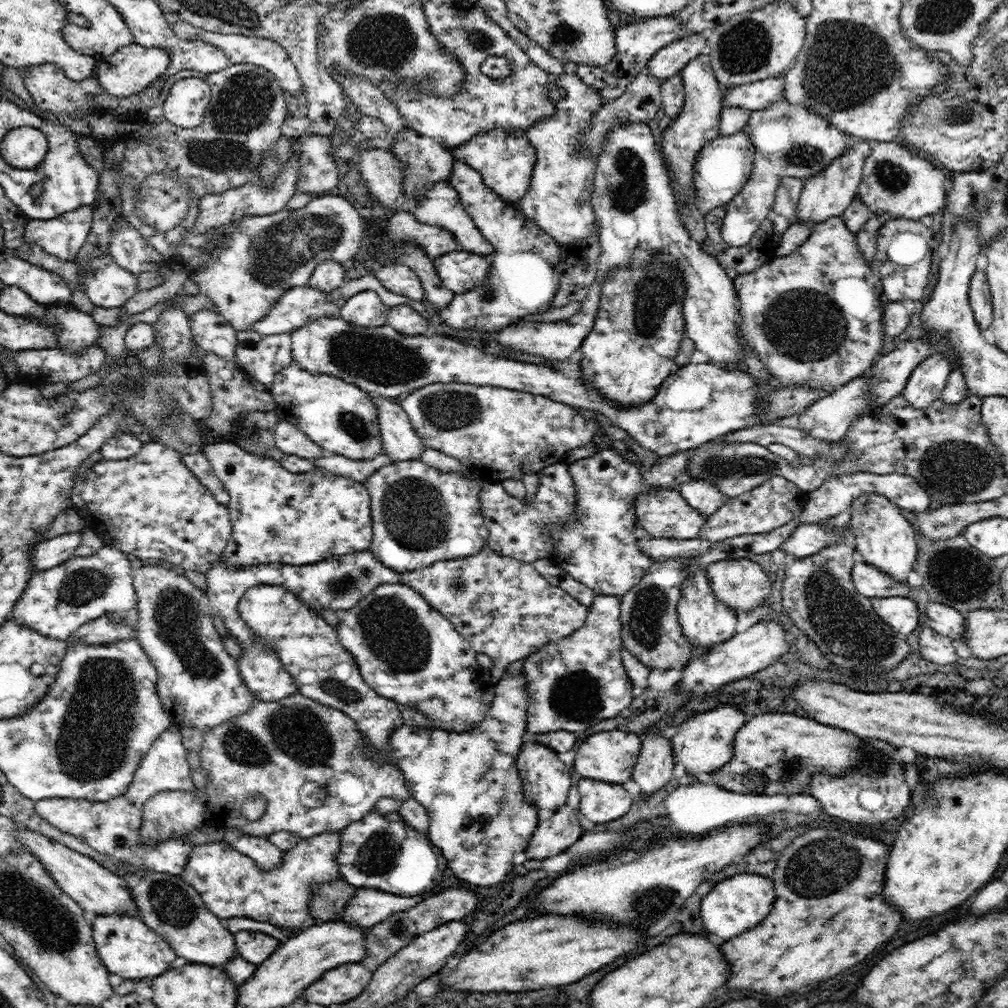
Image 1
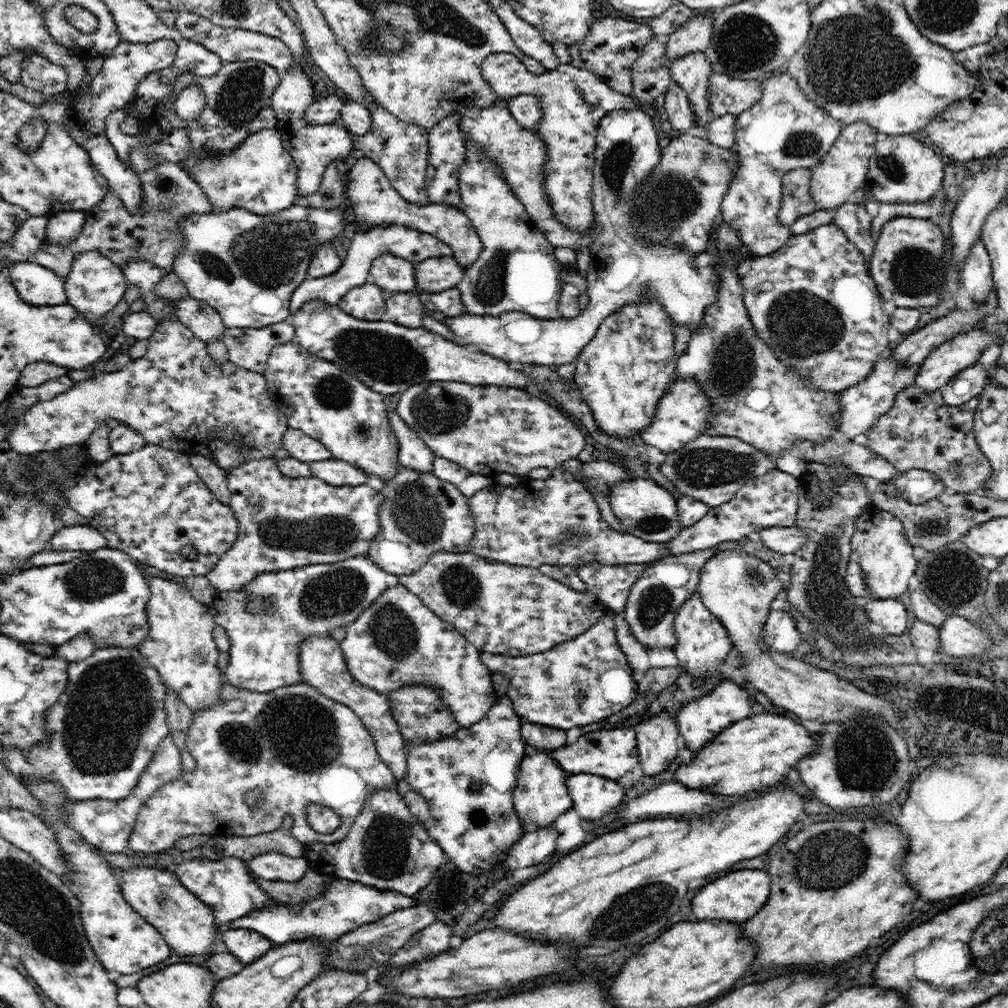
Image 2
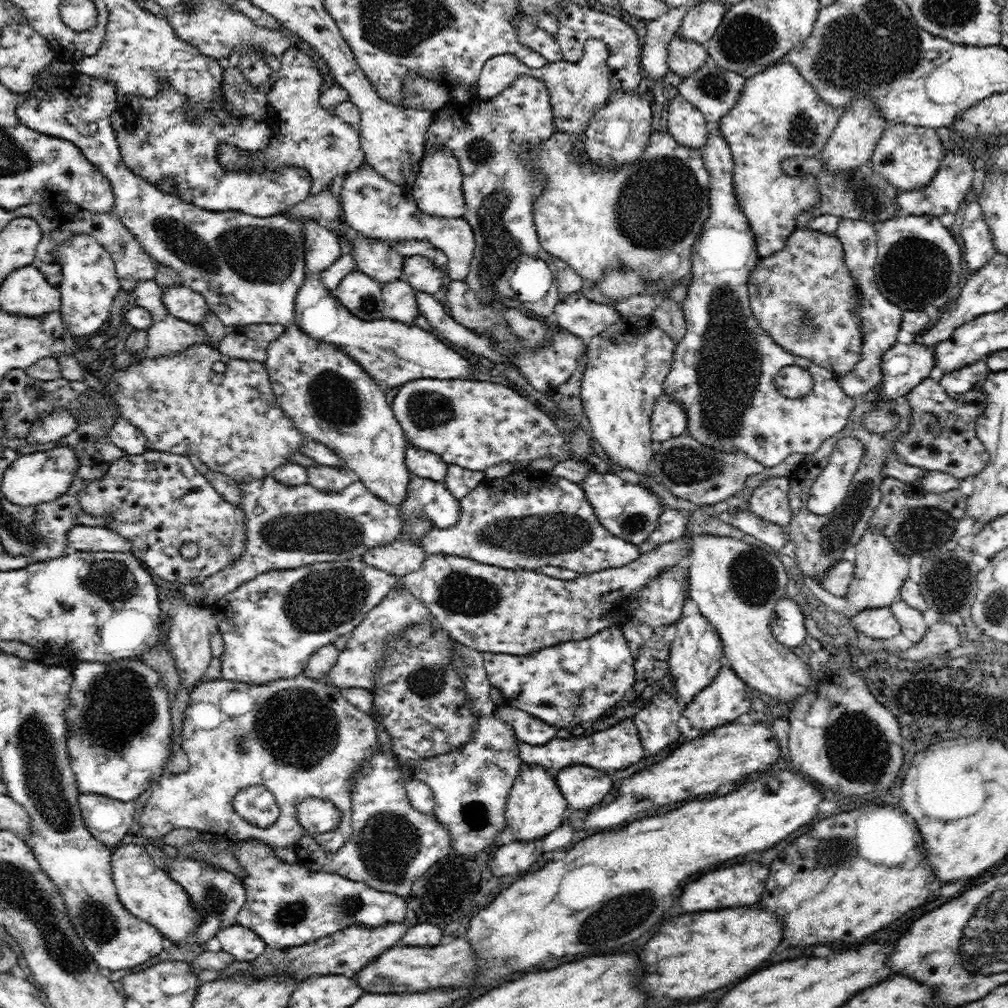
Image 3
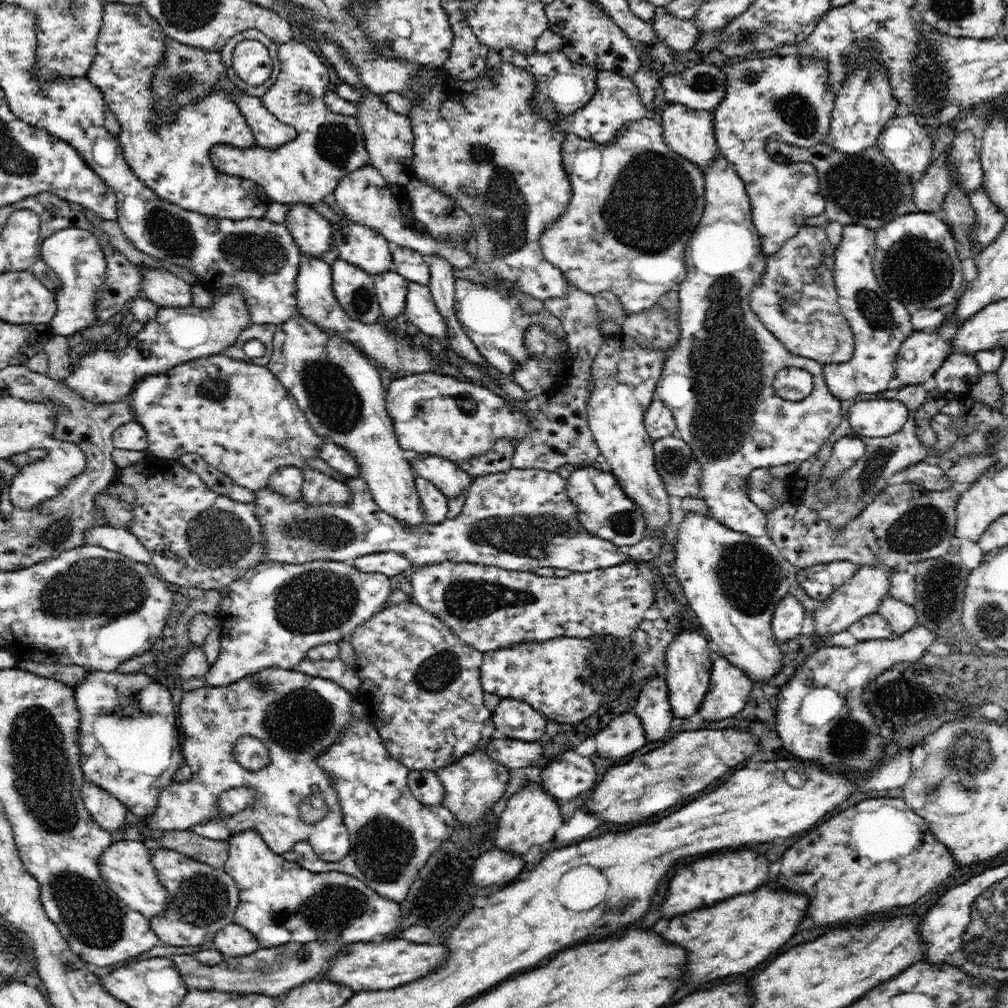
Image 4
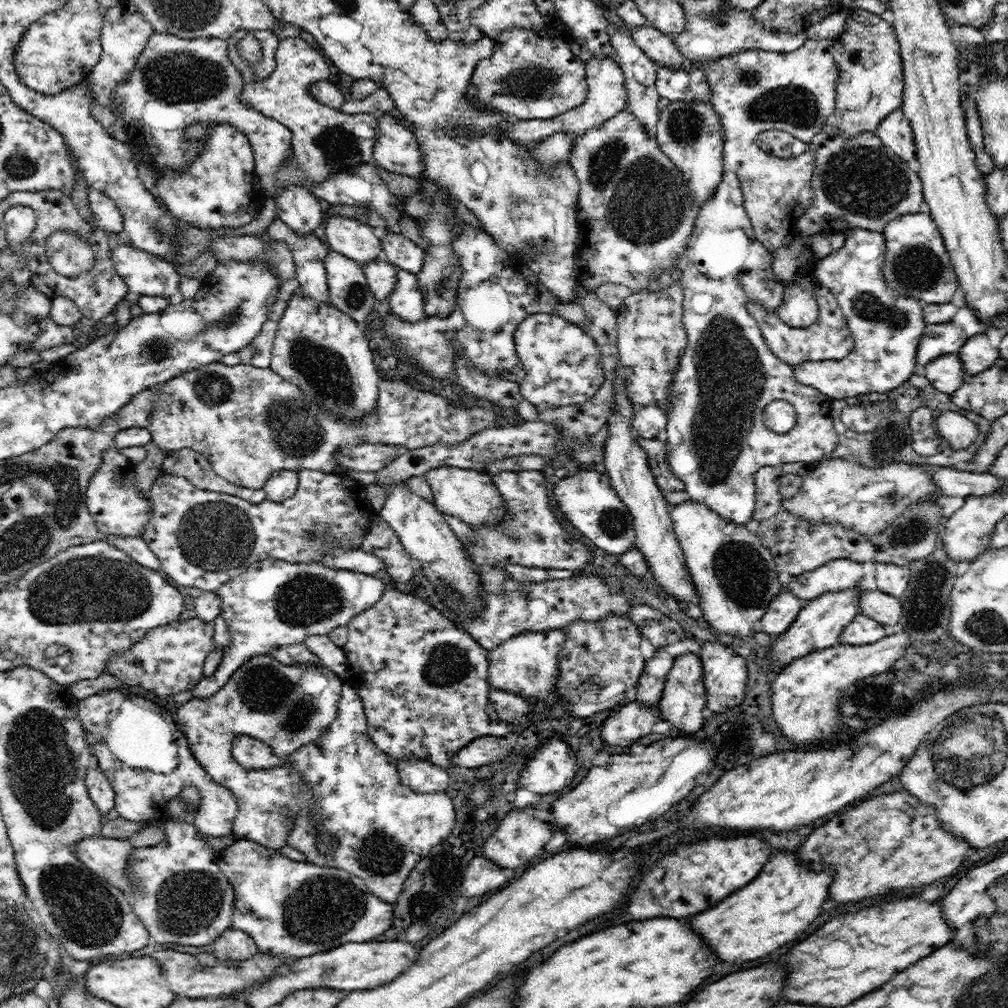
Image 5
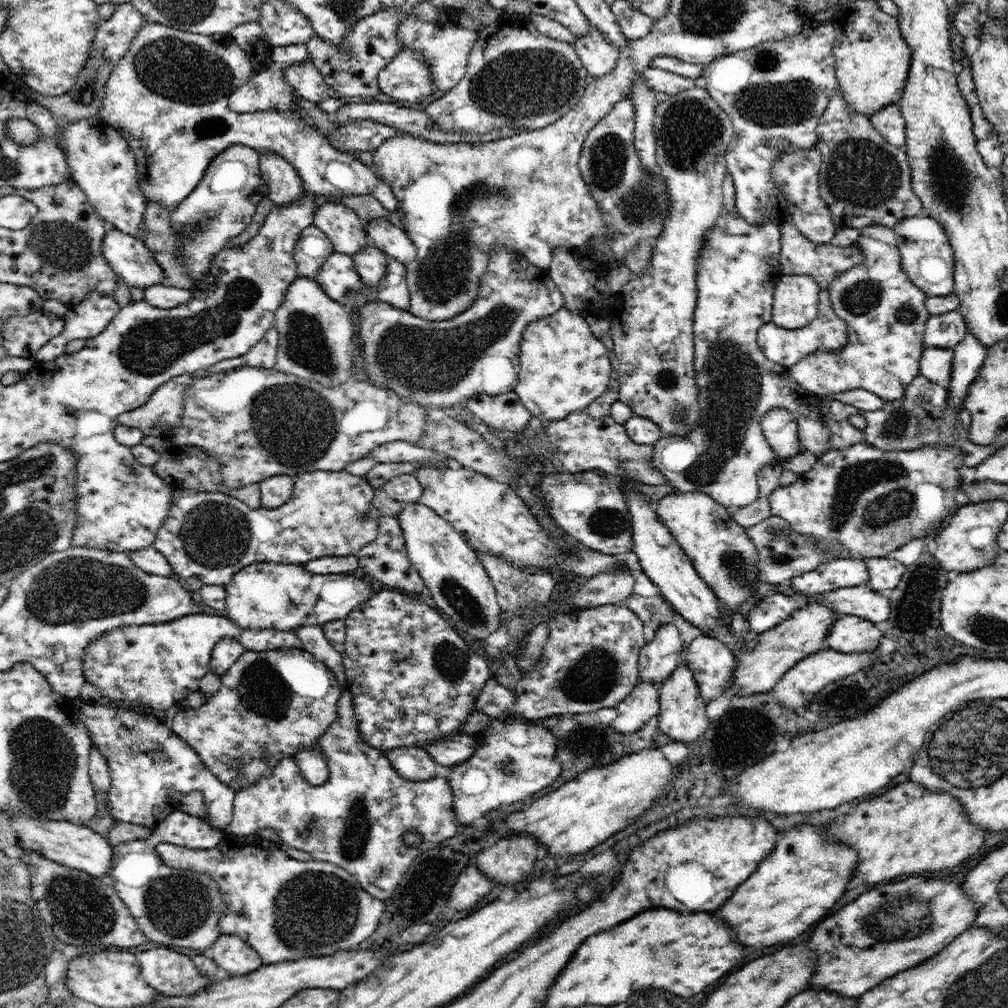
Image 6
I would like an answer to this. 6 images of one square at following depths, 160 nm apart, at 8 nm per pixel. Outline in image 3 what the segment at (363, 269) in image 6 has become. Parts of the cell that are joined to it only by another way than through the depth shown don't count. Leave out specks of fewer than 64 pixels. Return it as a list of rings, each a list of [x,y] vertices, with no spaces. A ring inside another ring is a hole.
[[[404,278],[382,283],[383,318],[412,325],[418,318],[416,290]]]

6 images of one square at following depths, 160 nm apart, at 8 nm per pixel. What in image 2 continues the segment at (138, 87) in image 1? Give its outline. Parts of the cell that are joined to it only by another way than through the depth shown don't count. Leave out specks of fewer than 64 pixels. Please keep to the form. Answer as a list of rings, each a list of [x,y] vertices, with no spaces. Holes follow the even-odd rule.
[[[160,39],[150,44],[136,44],[121,40],[118,46],[104,58],[100,72],[92,80],[87,91],[83,94],[78,92],[74,96],[77,106],[75,109],[69,109],[65,116],[64,127],[68,129],[72,139],[88,152],[92,164],[107,178],[112,193],[122,200],[124,207],[132,216],[140,212],[143,201],[142,183],[137,172],[118,159],[114,146],[108,141],[105,133],[106,118],[112,112],[123,109],[130,102],[140,82],[143,82],[148,74],[160,72],[172,66],[176,50],[178,50],[178,45],[170,39]]]

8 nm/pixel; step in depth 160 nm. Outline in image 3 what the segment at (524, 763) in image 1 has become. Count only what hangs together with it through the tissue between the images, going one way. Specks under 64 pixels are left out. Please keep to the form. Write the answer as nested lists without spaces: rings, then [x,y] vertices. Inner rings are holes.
[[[540,765],[527,766],[519,772],[508,795],[506,828],[514,832],[516,841],[530,842],[540,840],[564,823],[564,810],[568,803],[560,792],[556,777],[546,773],[546,767]]]

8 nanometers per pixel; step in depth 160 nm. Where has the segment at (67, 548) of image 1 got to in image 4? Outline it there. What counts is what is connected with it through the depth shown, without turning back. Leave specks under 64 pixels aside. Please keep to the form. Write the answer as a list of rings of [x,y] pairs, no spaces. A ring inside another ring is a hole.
[[[96,524],[86,531],[85,544],[102,546],[108,550],[119,552],[135,562],[143,564],[152,562],[152,555],[148,549],[135,534],[124,527]]]

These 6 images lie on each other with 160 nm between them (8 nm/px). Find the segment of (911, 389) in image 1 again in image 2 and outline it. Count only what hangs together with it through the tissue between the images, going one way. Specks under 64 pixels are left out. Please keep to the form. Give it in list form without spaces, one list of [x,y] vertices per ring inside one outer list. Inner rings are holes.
[[[973,329],[956,334],[933,350],[919,365],[915,384],[924,392],[941,388],[961,370],[978,362],[980,356],[993,343],[994,335],[984,329]]]

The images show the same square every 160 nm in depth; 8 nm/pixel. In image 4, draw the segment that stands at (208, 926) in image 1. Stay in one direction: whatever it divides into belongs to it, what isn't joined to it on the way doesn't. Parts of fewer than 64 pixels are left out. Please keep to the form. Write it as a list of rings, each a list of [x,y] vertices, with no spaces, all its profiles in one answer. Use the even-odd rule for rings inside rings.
[[[120,840],[112,842],[98,858],[98,869],[102,873],[102,878],[106,879],[108,886],[117,894],[119,900],[132,912],[141,913],[148,918],[162,916],[166,912],[166,900],[168,900],[168,891],[160,883],[150,856],[145,843]]]

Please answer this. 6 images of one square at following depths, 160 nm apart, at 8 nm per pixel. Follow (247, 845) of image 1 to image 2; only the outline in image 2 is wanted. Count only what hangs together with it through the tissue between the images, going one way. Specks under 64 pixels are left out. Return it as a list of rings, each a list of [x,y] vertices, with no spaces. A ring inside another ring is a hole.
[[[268,851],[253,856],[248,867],[264,880],[296,882],[306,872],[308,862],[304,856],[291,857],[281,852]]]

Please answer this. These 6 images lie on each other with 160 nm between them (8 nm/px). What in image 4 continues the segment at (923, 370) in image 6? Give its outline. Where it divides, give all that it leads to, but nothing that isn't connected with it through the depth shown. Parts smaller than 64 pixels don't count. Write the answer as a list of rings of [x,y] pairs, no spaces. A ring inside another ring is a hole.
[[[952,353],[942,366],[936,370],[934,378],[940,390],[950,393],[968,393],[970,386],[978,382],[982,370],[972,355]]]

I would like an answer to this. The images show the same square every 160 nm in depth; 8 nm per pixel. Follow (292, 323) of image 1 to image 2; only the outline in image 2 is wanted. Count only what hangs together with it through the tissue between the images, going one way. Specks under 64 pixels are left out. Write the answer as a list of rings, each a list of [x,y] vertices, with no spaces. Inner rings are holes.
[[[392,224],[386,228],[373,228],[369,231],[356,232],[351,238],[350,247],[347,250],[345,259],[340,264],[340,268],[322,278],[308,277],[304,279],[292,293],[290,301],[290,314],[294,316],[298,312],[298,308],[308,302],[308,300],[321,300],[328,304],[338,305],[338,302],[344,298],[344,294],[350,292],[354,286],[362,286],[364,282],[370,279],[370,266],[372,262],[380,256],[380,254],[390,253],[400,258],[405,258],[410,262],[416,264],[426,260],[426,258],[443,257],[452,255],[452,247],[440,241],[440,239],[428,233],[423,233],[418,230],[411,230],[406,226],[399,226]]]

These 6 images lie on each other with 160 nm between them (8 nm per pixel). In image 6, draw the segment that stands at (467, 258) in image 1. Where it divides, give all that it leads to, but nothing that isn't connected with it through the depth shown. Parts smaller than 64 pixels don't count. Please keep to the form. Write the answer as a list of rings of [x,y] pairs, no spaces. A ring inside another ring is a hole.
[[[386,218],[370,220],[365,222],[365,226],[369,242],[378,250],[405,265],[416,260],[416,247],[402,228]]]

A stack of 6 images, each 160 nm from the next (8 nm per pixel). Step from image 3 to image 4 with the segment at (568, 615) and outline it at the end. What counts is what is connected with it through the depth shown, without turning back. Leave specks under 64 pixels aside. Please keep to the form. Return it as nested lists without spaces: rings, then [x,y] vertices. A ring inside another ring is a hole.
[[[631,560],[630,564],[623,563],[619,566],[612,566],[606,569],[592,570],[591,572],[576,572],[566,576],[566,578],[544,578],[544,576],[536,576],[535,572],[524,572],[505,570],[496,566],[485,566],[480,564],[472,564],[466,562],[450,562],[444,561],[436,564],[429,564],[426,566],[420,566],[413,569],[409,573],[410,583],[412,585],[412,596],[414,596],[413,602],[420,605],[424,610],[427,610],[430,614],[440,618],[440,621],[444,621],[446,625],[456,634],[458,638],[466,644],[472,645],[473,649],[479,650],[481,653],[485,653],[492,650],[498,650],[500,648],[506,648],[508,646],[516,646],[516,644],[524,644],[524,642],[546,642],[552,638],[566,636],[576,638],[589,638],[596,635],[612,635],[617,638],[626,638],[636,628],[639,623],[644,619],[644,612],[654,605],[655,600],[655,570],[657,565],[654,562],[648,563],[636,563]]]

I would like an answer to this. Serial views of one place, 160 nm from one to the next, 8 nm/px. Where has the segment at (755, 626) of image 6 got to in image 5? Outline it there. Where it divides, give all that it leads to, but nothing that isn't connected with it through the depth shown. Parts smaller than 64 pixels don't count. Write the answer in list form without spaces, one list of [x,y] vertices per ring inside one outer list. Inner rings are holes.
[[[787,589],[783,590],[770,602],[761,621],[761,630],[773,636],[784,634],[788,628],[791,628],[801,608],[800,598]]]

